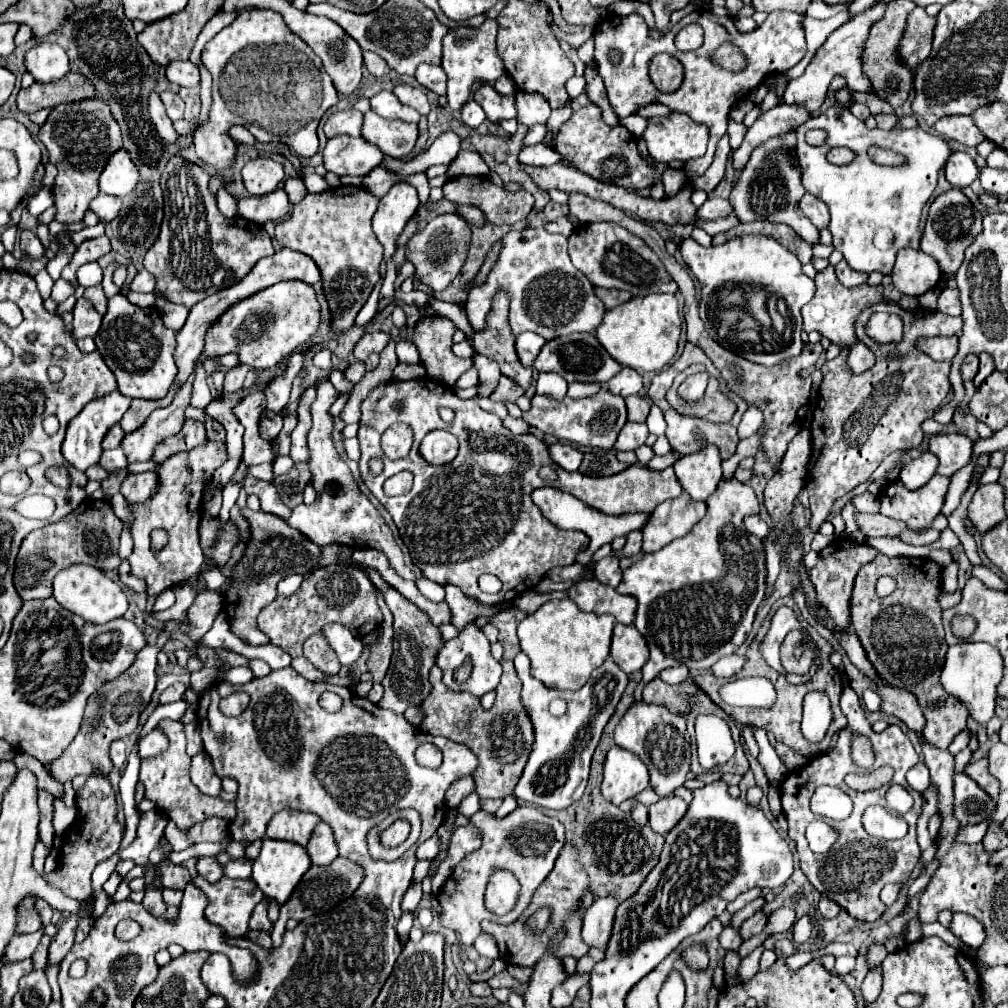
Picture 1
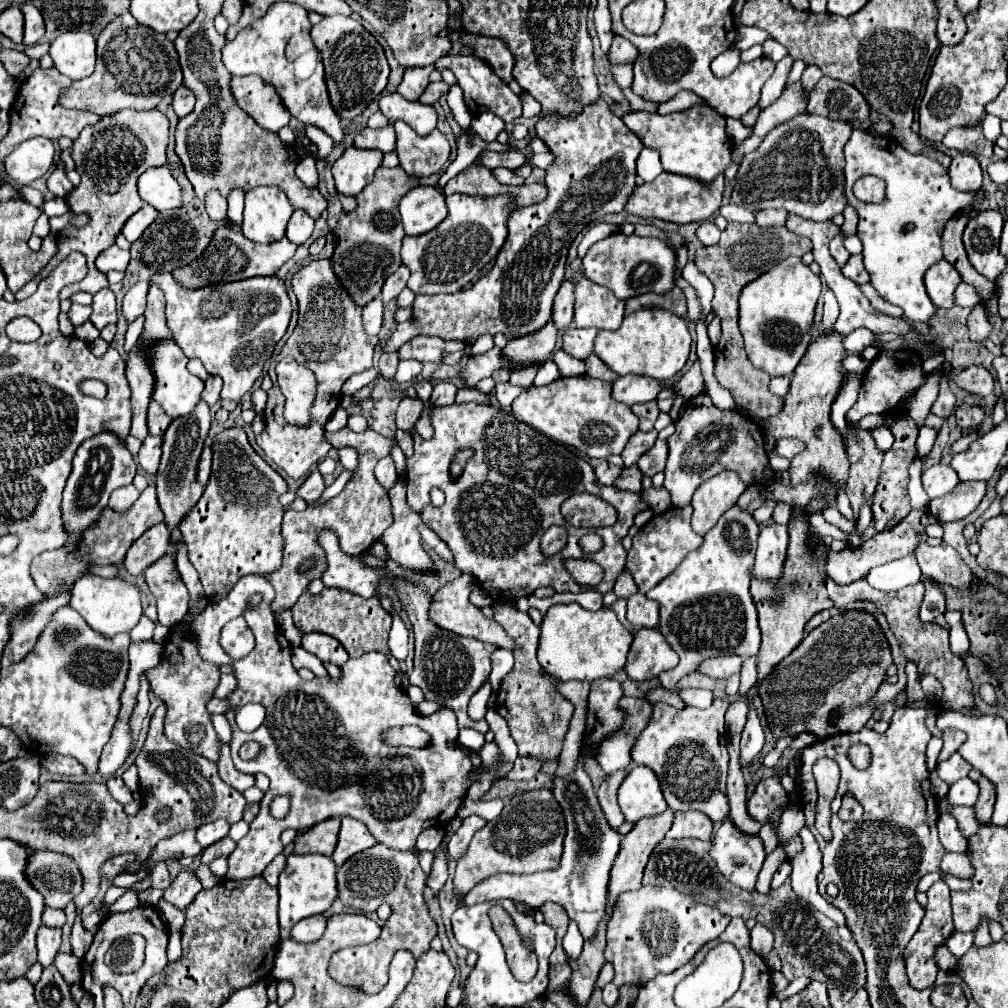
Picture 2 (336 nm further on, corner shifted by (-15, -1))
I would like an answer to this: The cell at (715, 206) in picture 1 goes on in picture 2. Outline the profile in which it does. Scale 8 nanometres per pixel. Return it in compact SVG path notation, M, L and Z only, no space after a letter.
M759 210L755 212L755 224L759 226L783 226L787 210Z

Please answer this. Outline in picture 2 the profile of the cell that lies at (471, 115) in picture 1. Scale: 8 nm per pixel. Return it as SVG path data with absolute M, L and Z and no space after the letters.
M481 112L479 116L473 116L471 126L475 128L475 132L485 140L491 142L497 138L497 134L505 128L505 122L501 118L497 118L493 112Z

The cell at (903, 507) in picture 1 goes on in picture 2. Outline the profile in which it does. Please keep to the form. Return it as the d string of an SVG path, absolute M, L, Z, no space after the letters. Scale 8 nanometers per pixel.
M959 482L955 490L947 496L935 498L929 502L929 512L941 522L961 520L969 516L985 496L985 482Z

